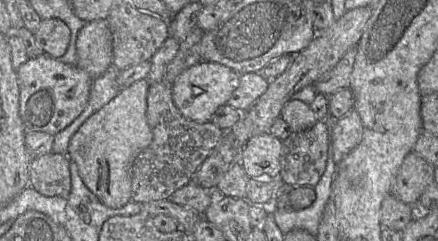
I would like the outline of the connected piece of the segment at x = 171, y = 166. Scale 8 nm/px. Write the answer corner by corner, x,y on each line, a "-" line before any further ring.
166,80
149,85
146,118
153,140
136,156
131,170
131,201
139,204
167,200
176,190
187,185
223,135
223,131
211,121
197,123
185,118
176,108
172,84

